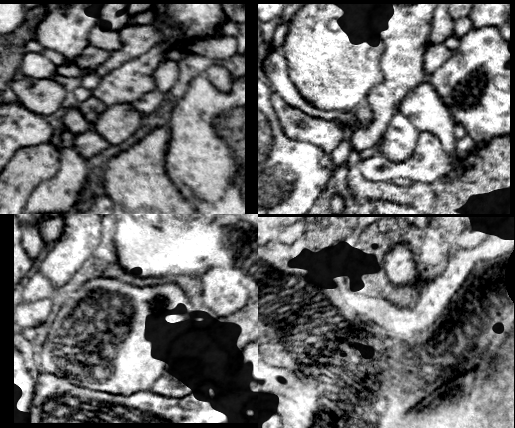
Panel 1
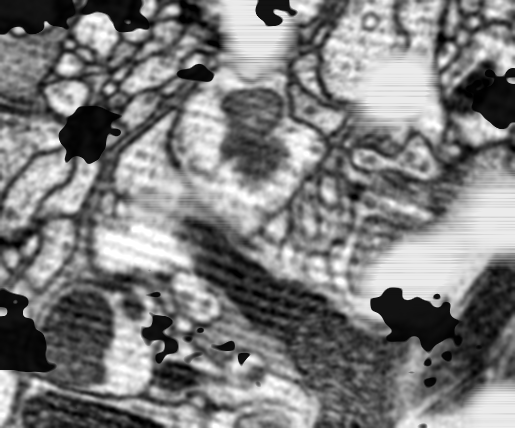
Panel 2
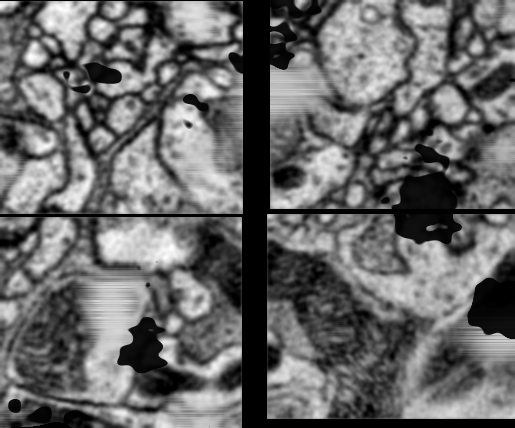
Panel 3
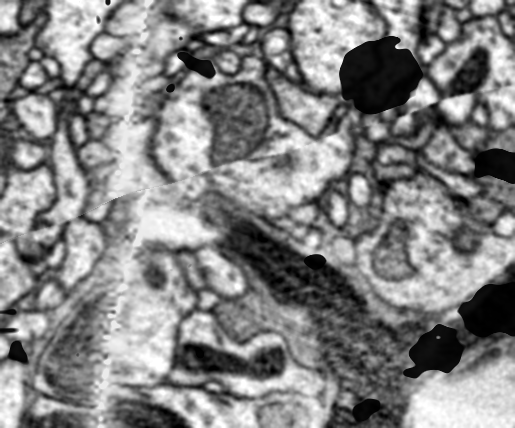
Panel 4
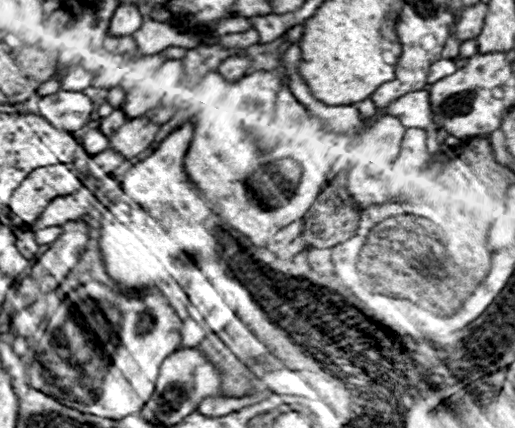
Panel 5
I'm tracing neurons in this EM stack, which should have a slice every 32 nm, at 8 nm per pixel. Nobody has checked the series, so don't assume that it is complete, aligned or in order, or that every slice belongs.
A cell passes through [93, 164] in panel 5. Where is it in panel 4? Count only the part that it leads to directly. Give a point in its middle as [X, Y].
[93, 153]

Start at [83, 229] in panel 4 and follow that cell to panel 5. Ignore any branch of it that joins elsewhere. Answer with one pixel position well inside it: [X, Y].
[50, 273]

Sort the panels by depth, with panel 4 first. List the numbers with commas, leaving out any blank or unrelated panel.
4, 3, 2, 1, 5

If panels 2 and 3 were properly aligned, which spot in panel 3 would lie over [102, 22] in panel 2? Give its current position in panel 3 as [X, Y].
[68, 14]

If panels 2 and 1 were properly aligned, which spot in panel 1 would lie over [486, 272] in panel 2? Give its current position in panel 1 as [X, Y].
[460, 290]

